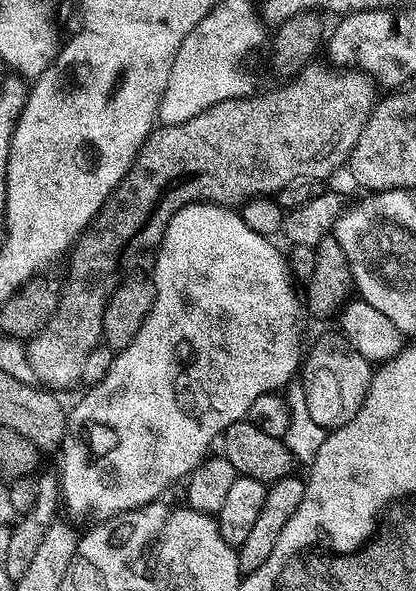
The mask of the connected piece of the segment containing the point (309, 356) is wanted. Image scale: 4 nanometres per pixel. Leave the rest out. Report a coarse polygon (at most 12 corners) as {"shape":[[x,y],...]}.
{"shape":[[336,332],[299,370],[308,414],[326,431],[363,407],[374,366]]}

